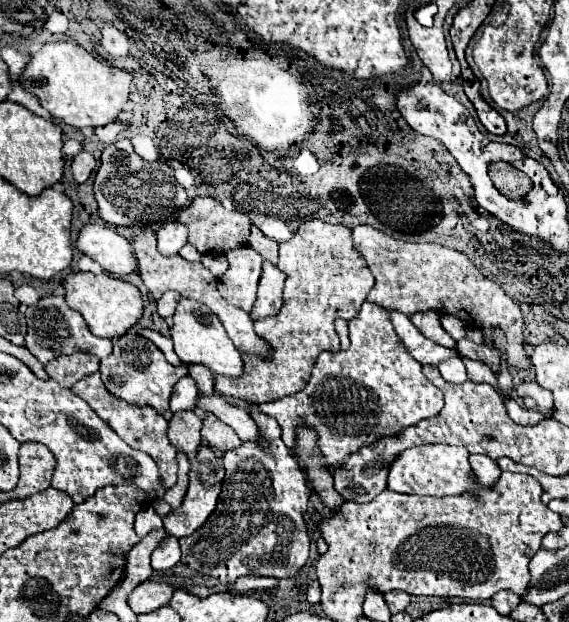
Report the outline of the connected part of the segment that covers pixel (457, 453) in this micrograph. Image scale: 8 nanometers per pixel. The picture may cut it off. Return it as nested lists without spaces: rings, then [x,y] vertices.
[[[423,444],[405,450],[393,464],[389,472],[389,490],[401,494],[417,494],[417,496],[451,496],[473,492],[471,482],[471,466],[469,452],[461,446],[449,444]]]

